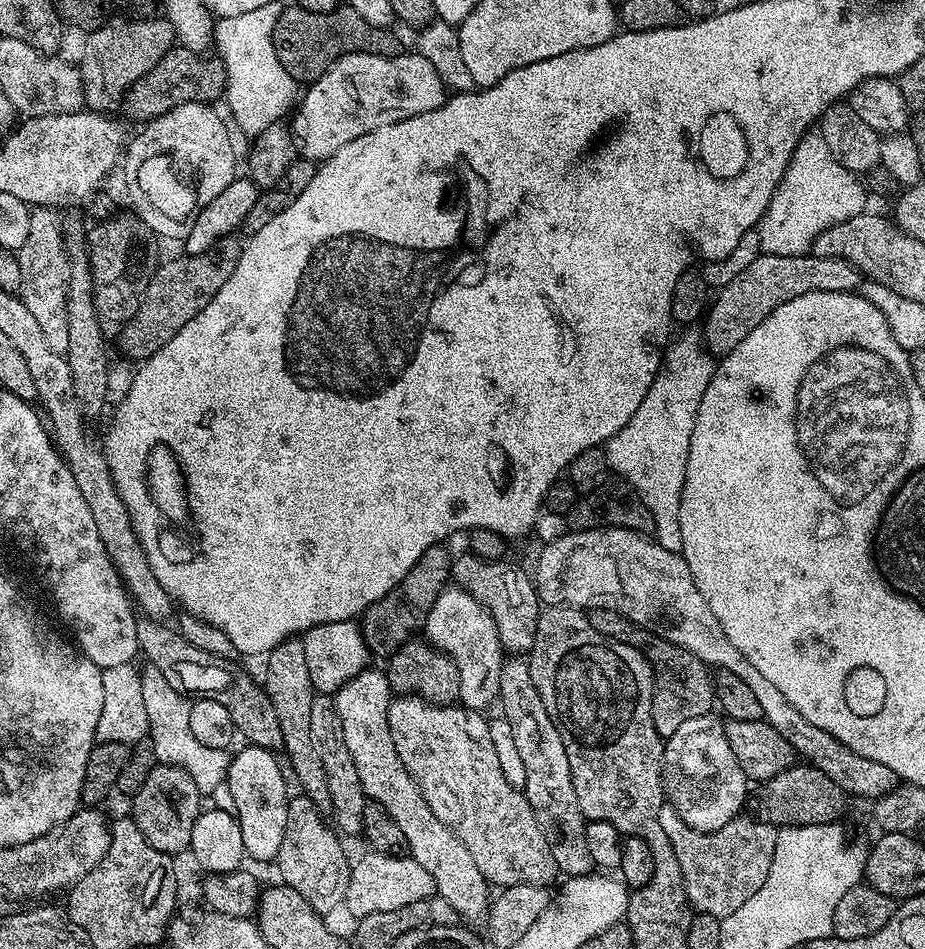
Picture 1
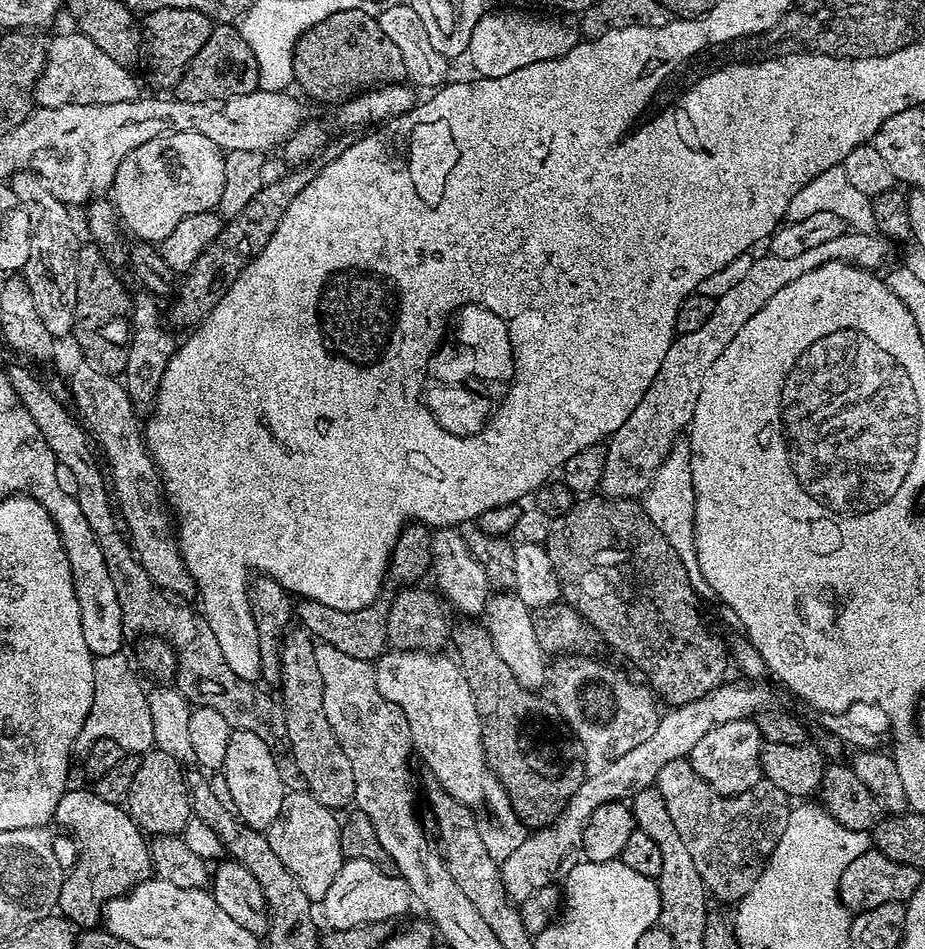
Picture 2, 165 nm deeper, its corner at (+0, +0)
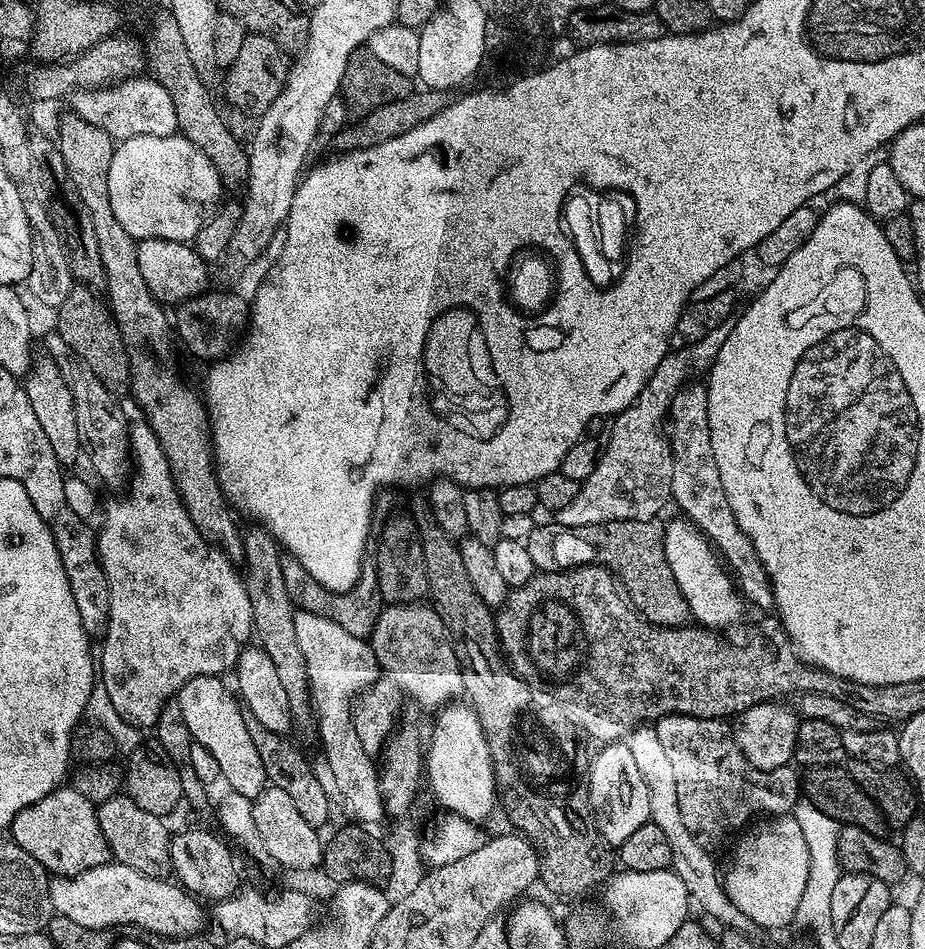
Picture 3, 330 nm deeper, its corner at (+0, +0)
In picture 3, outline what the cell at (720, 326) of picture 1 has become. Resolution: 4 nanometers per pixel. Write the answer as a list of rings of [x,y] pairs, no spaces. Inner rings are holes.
[[[732,324],[718,326],[718,330],[710,330],[706,338],[693,344],[685,343],[684,348],[670,350],[658,362],[658,370],[650,378],[650,382],[611,421],[612,429],[608,432],[608,444],[603,445],[598,466],[594,466],[594,474],[582,481],[578,490],[578,498],[554,513],[555,523],[562,528],[585,528],[598,526],[606,522],[626,522],[627,520],[657,519],[667,504],[672,500],[672,451],[666,435],[668,408],[678,390],[699,374],[707,373],[716,360],[722,342],[730,334]]]

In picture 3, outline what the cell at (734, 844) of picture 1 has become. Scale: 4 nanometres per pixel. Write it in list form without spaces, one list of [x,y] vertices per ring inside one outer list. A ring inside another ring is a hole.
[[[663,716],[655,721],[654,727],[662,746],[666,746],[666,754],[674,765],[676,785],[678,785],[678,807],[682,810],[682,822],[686,822],[686,830],[694,834],[698,846],[709,850],[716,847],[727,838],[731,832],[736,832],[747,820],[755,816],[760,818],[775,818],[787,816],[795,809],[802,796],[802,780],[797,769],[789,766],[774,770],[758,770],[742,754],[736,745],[736,737],[730,731],[724,720],[707,720],[693,716]]]

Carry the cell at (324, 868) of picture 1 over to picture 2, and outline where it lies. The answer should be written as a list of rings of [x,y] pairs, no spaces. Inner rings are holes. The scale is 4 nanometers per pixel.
[[[305,790],[302,792],[285,791],[282,810],[278,818],[266,829],[266,835],[274,854],[294,878],[298,878],[298,886],[306,890],[306,894],[314,902],[324,899],[326,890],[338,878],[338,870],[342,867],[345,857],[342,854],[340,841],[341,821],[336,820],[337,813],[333,809],[322,806],[318,798],[314,798]]]

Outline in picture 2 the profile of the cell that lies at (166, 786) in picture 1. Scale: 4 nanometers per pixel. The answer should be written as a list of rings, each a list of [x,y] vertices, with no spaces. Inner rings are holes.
[[[159,750],[147,751],[140,756],[138,774],[134,774],[134,783],[130,785],[126,811],[140,831],[149,837],[183,833],[186,822],[193,819],[188,778],[185,769],[180,768],[183,768],[181,761]]]

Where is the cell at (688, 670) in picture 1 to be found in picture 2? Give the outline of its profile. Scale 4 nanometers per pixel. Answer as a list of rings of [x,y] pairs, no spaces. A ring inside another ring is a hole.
[[[603,494],[581,499],[572,505],[569,512],[553,519],[550,534],[544,543],[544,549],[550,554],[550,562],[554,566],[554,572],[560,583],[560,595],[563,603],[570,605],[584,619],[585,625],[591,631],[593,628],[594,631],[600,632],[601,638],[614,651],[621,652],[645,676],[643,679],[646,681],[647,687],[657,697],[664,696],[665,705],[675,706],[686,702],[694,702],[696,698],[702,698],[706,694],[710,694],[710,690],[714,690],[718,685],[725,683],[726,677],[729,675],[729,673],[727,674],[728,668],[730,672],[730,653],[725,641],[723,639],[719,640],[704,625],[704,616],[700,613],[701,597],[697,596],[696,591],[690,586],[690,578],[686,578],[686,570],[682,566],[678,554],[674,554],[670,542],[666,542],[666,538],[662,538],[662,530],[658,530],[658,526],[654,526],[654,522],[650,522],[650,514],[646,514],[643,503],[639,499],[619,500],[613,496]]]

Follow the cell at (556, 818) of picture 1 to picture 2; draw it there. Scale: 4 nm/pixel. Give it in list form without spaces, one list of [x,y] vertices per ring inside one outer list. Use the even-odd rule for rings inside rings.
[[[496,590],[484,604],[482,623],[494,642],[494,650],[498,650],[502,662],[510,666],[514,678],[518,678],[518,682],[522,682],[522,686],[527,688],[543,689],[543,684],[544,687],[546,684],[546,654],[538,642],[537,621],[534,619],[533,609],[528,608],[526,602],[516,596],[515,591]]]

